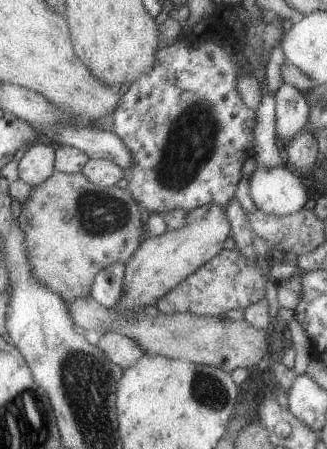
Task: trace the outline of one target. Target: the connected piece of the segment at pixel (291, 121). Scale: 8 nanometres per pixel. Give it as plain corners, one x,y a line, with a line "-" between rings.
289,83
277,89
275,98
275,132
286,147
295,134
307,127
311,109
304,93

